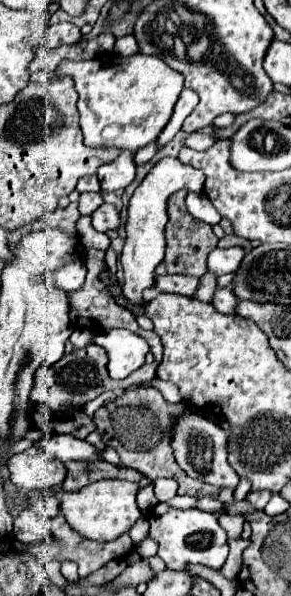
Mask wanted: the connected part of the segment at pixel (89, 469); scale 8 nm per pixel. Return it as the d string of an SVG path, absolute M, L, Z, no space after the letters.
M68 462L68 476L62 484L62 488L66 492L76 492L92 482L98 480L106 480L106 478L120 478L120 480L132 480L138 482L144 477L142 472L132 470L132 468L116 468L108 462L96 462L96 464L88 464L88 462Z

